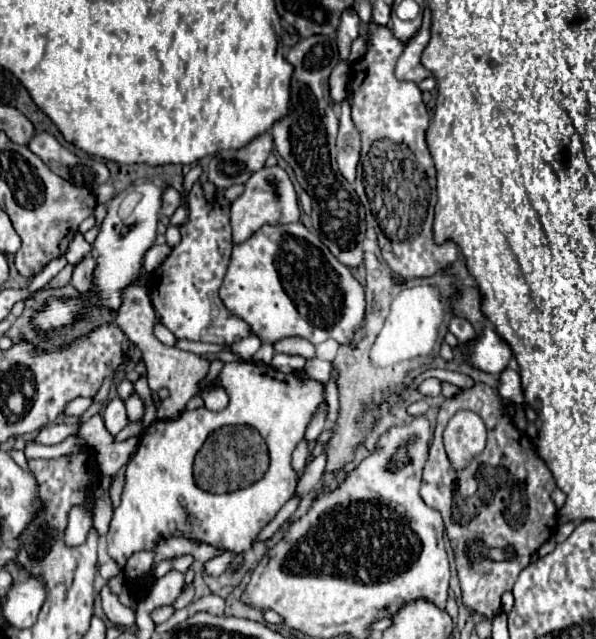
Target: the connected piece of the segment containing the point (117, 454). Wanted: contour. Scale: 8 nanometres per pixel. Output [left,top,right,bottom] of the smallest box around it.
[75,415,137,477]

